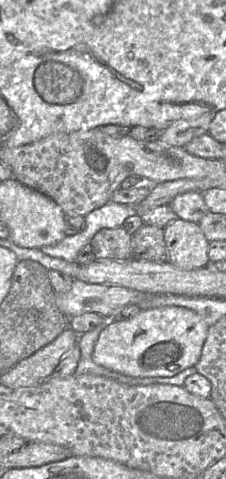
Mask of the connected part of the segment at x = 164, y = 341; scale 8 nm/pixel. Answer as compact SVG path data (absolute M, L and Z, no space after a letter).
M166 306L141 310L128 320L107 320L95 343L91 358L96 364L126 376L172 377L198 362L208 329L209 326L204 319L187 308Z

